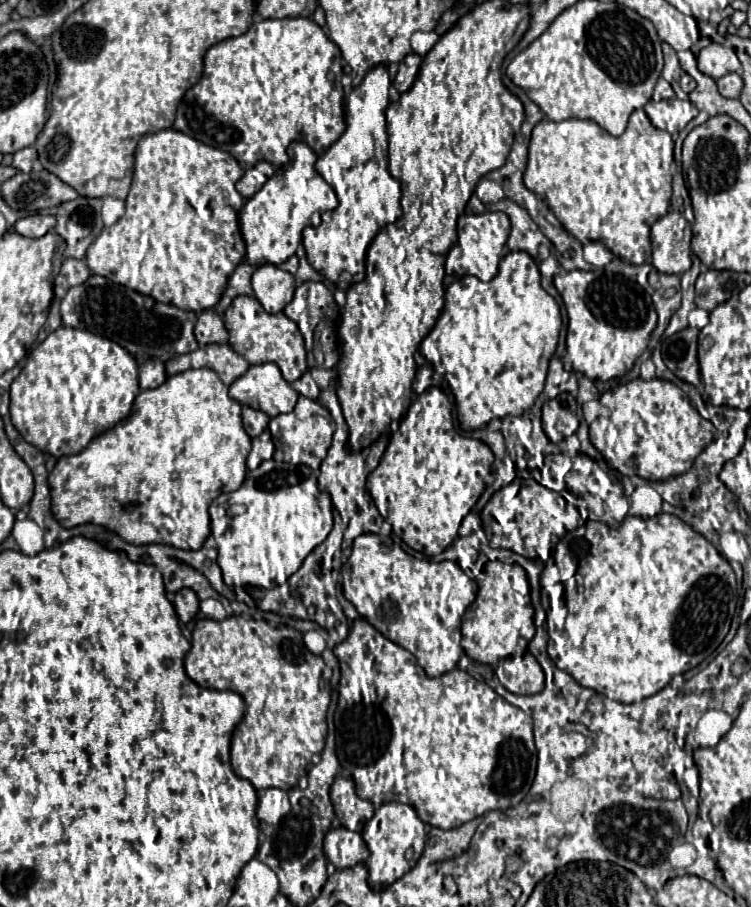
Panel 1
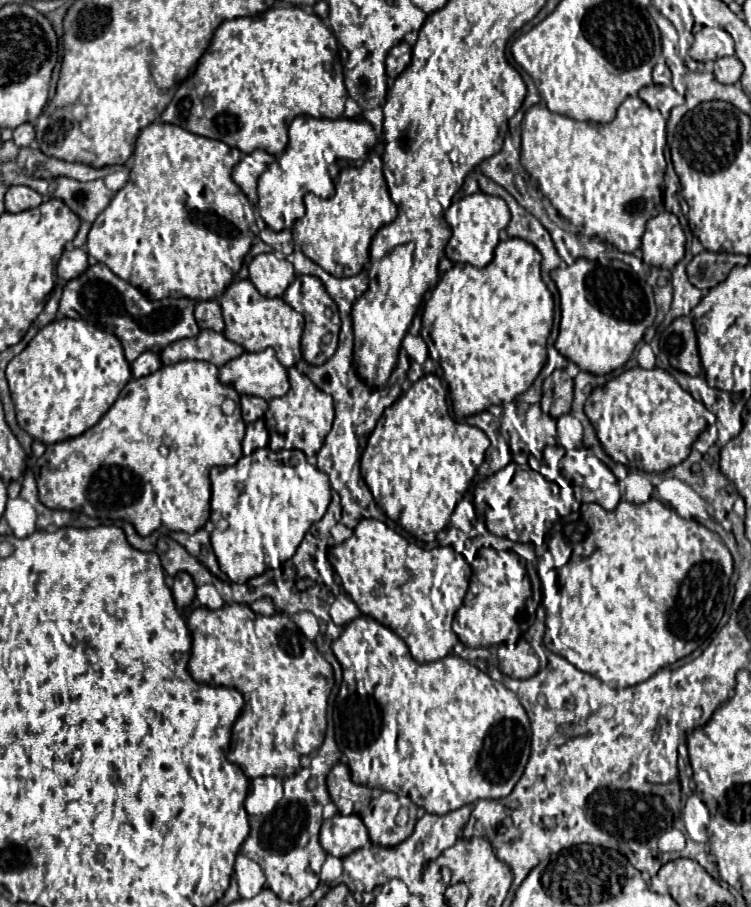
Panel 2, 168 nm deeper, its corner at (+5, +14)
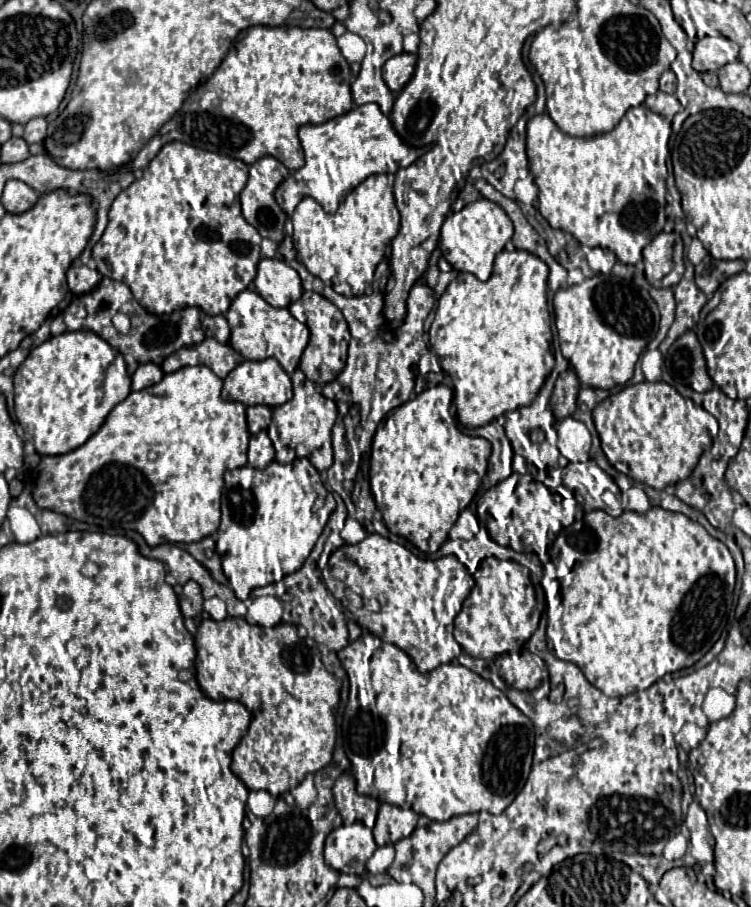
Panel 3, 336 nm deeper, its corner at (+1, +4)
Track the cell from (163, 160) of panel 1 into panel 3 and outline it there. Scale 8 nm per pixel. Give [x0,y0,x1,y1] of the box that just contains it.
[92,142,262,316]

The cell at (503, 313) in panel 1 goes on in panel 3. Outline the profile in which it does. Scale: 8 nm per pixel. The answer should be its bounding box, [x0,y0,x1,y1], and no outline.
[428,250,554,426]

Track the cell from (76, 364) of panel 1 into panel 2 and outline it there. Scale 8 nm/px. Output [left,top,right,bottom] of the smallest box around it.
[5,318,132,444]

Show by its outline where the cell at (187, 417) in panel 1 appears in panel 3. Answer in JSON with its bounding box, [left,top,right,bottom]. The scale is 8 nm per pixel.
[32,366,250,546]

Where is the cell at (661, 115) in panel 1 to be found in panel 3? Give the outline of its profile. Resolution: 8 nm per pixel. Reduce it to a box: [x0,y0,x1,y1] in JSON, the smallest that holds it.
[644,92,682,122]

